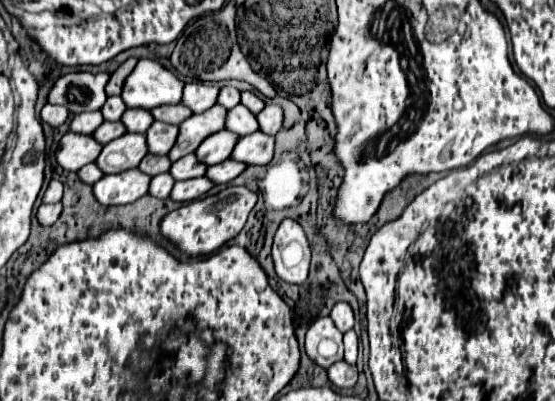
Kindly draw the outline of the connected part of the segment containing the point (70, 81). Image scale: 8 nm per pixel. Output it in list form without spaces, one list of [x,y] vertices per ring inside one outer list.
[[[73,72],[73,74],[61,76],[51,88],[49,102],[65,106],[73,114],[99,110],[107,100],[105,86],[109,78],[111,78],[111,72],[101,72],[101,74]]]

